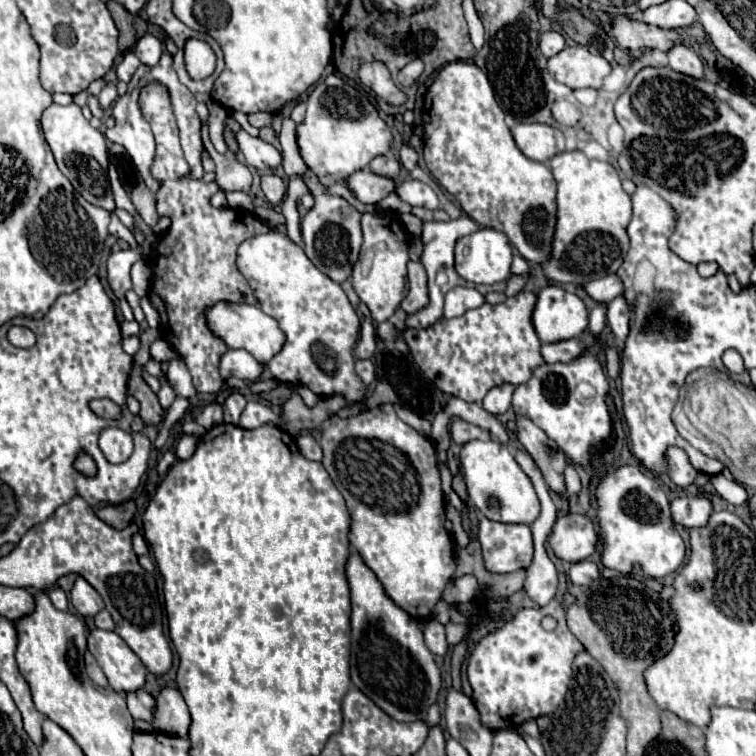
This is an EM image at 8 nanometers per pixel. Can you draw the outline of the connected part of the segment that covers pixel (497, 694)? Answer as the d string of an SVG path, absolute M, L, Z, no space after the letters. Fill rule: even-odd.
M557 599L539 609L523 609L501 629L479 641L469 657L467 675L473 687L473 701L481 713L481 721L499 729L517 729L529 719L553 713L565 699L571 679L571 663L583 645L565 625L565 609ZM551 615L557 619L555 631L545 631L541 619Z

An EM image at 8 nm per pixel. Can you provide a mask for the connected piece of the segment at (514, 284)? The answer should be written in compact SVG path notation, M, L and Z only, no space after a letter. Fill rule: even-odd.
M511 275L511 277L509 277L509 281L507 281L507 291L505 291L505 295L507 295L507 297L513 297L513 295L517 295L517 293L523 289L525 281L527 281L527 275L525 275L525 277Z

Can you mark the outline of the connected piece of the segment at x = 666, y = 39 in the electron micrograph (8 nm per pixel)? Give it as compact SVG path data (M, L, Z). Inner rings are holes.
M617 17L613 23L611 35L617 39L621 49L661 49L667 51L675 43L681 43L681 37L675 31L665 31L641 21L633 21L627 17Z

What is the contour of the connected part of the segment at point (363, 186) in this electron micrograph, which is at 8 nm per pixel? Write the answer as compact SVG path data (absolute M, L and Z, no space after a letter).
M369 169L355 171L349 175L347 187L353 191L353 195L365 203L365 205L377 205L385 195L389 195L395 189L395 183L387 177L373 175Z

